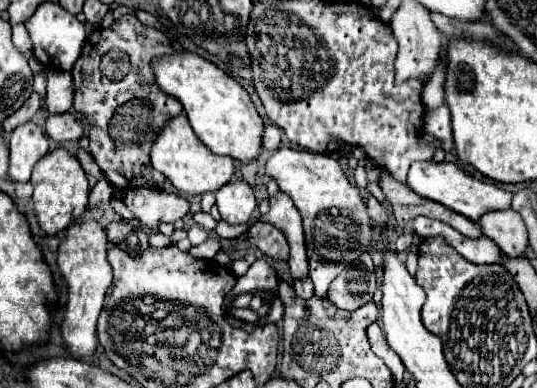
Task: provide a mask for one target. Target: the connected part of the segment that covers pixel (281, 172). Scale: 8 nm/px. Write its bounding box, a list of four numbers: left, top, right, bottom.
[265,148,373,296]

